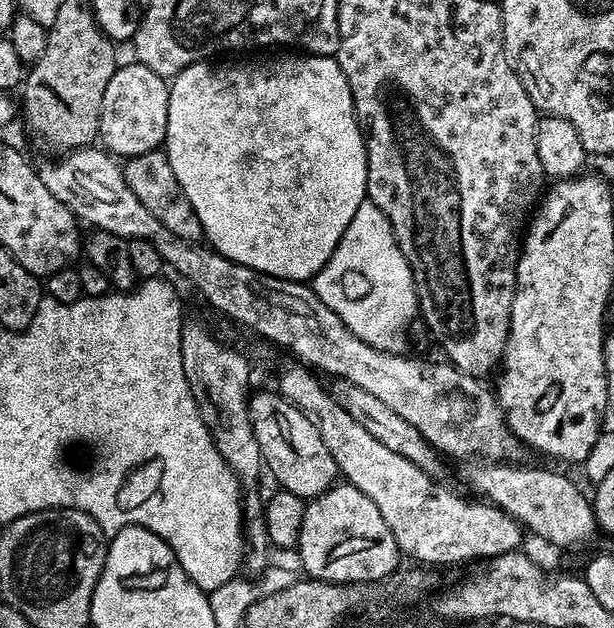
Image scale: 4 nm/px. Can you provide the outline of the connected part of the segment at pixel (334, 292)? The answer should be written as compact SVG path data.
M364 201L354 212L354 220L346 224L342 240L334 248L330 260L311 279L316 295L366 344L391 352L405 348L404 333L418 318L416 285L410 264L398 248L390 220L373 202Z

